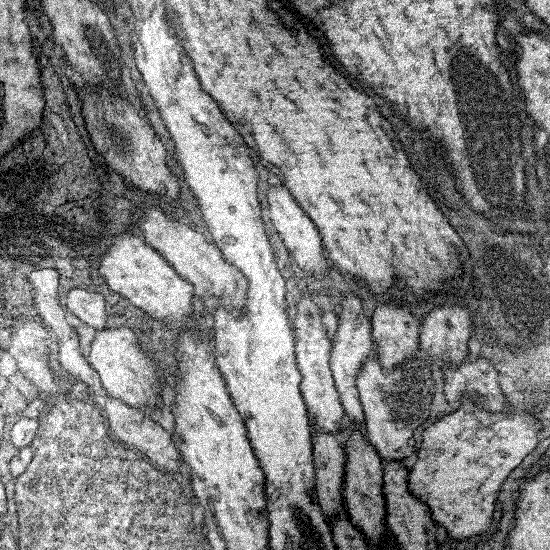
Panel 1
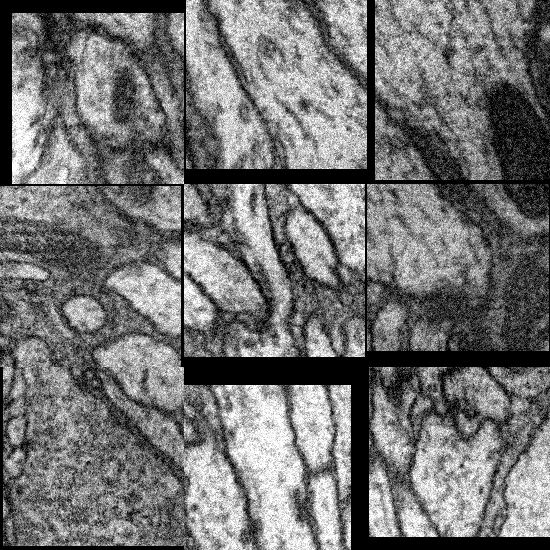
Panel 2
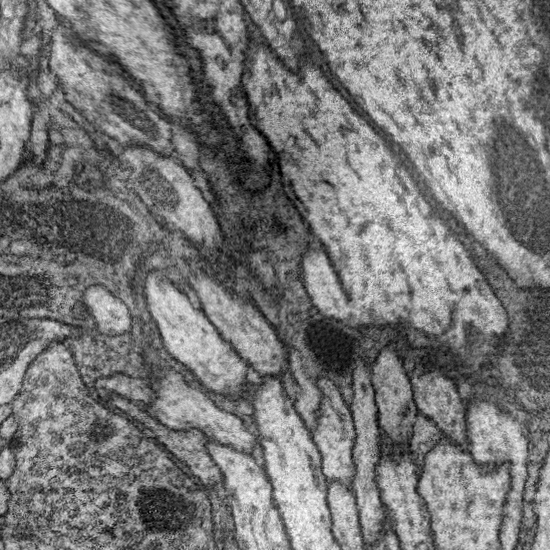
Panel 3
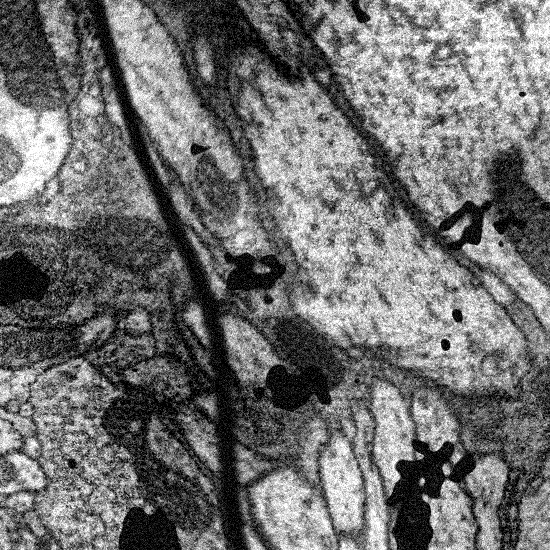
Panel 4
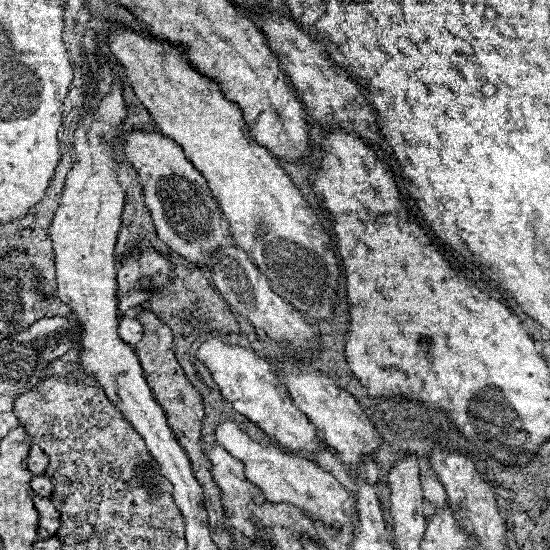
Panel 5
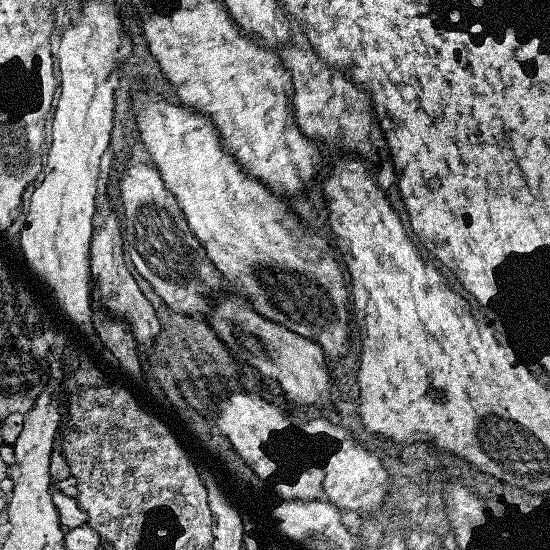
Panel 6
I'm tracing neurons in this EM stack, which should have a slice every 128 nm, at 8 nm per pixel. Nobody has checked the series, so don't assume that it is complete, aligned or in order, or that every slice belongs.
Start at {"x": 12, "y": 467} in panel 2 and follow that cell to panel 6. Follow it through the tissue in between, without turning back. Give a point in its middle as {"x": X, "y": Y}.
{"x": 69, "y": 486}

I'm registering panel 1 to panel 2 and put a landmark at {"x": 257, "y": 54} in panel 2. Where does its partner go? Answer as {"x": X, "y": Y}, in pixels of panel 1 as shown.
{"x": 242, "y": 83}

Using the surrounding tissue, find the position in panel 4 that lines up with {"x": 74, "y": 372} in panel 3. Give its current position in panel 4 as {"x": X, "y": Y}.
{"x": 87, "y": 371}

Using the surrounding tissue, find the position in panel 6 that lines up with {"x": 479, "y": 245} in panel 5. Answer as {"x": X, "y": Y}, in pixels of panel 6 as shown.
{"x": 464, "y": 255}

